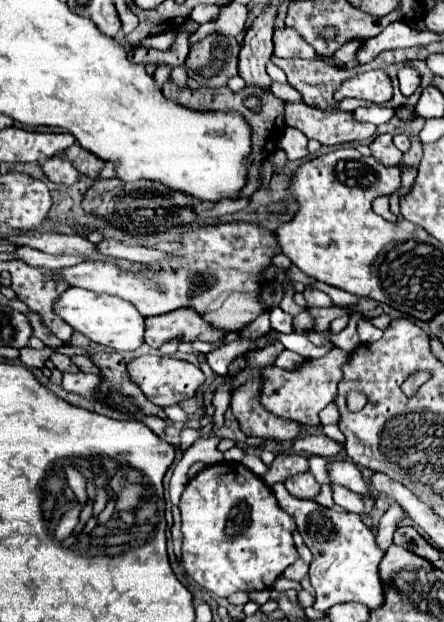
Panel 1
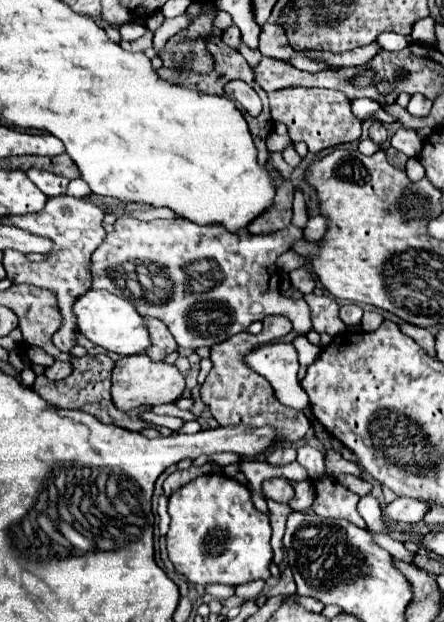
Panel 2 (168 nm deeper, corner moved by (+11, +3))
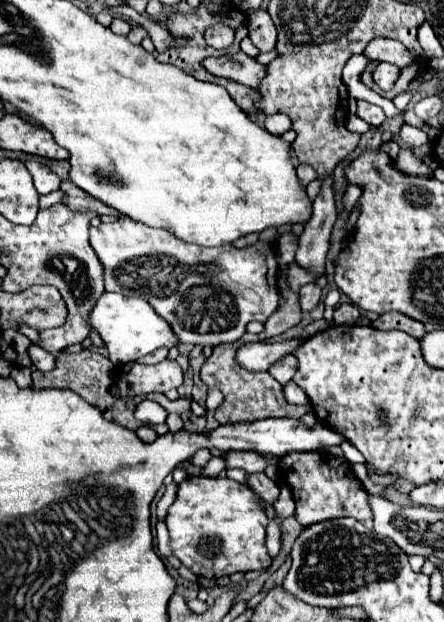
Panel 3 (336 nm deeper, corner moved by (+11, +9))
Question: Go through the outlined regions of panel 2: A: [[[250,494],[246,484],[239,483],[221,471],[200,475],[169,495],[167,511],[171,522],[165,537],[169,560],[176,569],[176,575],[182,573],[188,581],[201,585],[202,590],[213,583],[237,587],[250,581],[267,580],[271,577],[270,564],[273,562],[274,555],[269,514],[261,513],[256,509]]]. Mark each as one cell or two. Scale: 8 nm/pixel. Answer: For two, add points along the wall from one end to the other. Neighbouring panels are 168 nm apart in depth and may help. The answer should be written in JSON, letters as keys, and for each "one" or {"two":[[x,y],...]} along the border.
{"A":"one"}

